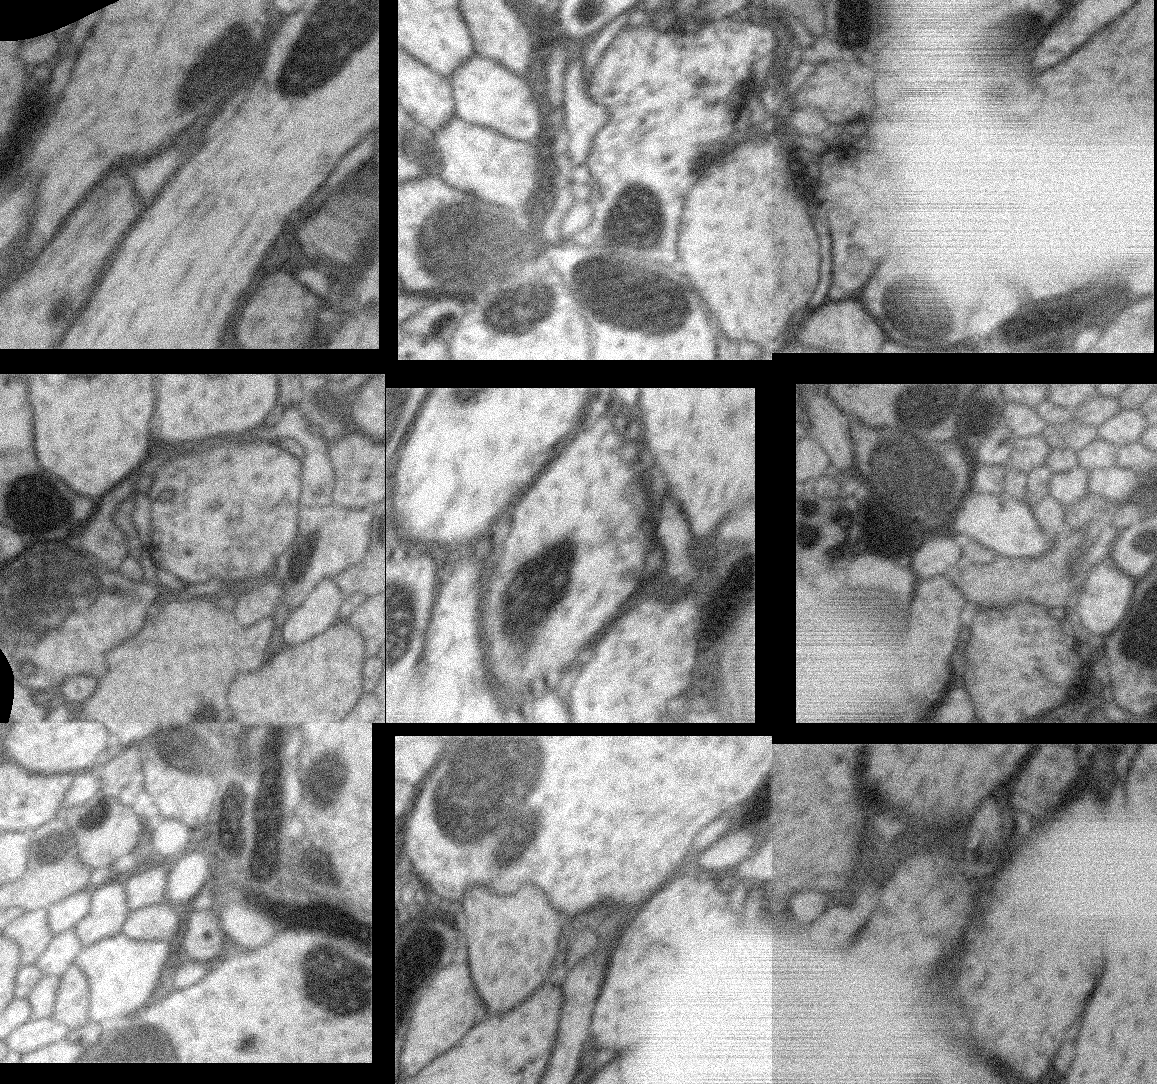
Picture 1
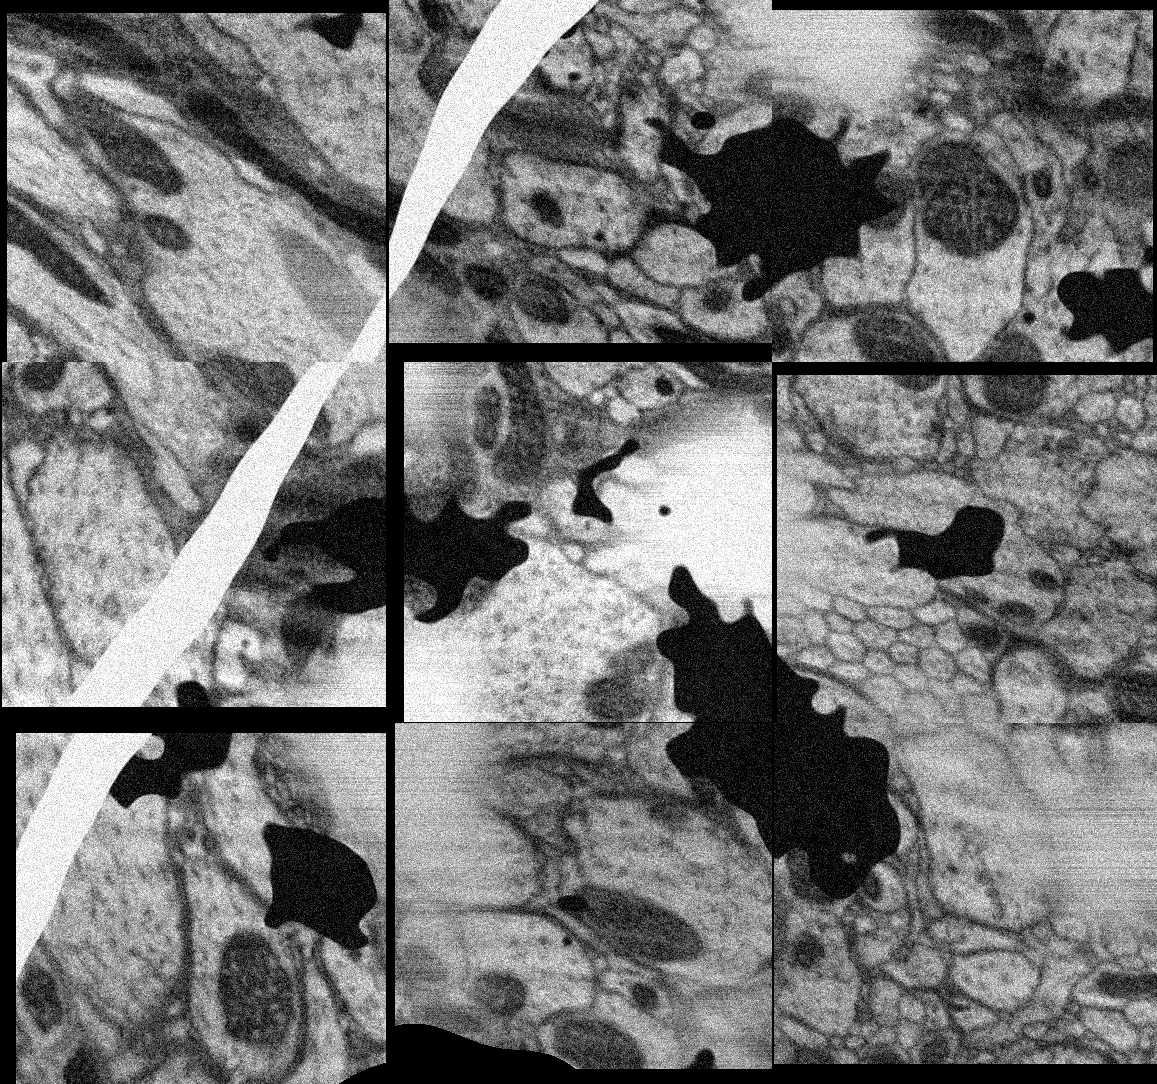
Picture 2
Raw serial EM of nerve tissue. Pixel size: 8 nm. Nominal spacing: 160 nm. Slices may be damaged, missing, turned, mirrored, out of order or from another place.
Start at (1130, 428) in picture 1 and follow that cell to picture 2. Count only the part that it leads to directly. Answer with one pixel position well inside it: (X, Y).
(845, 647)

